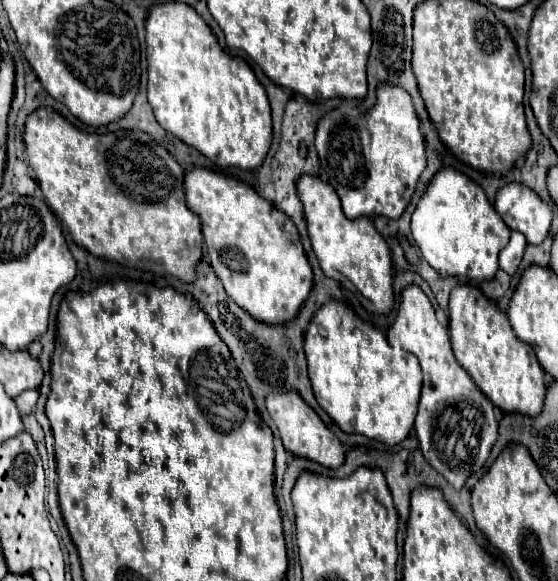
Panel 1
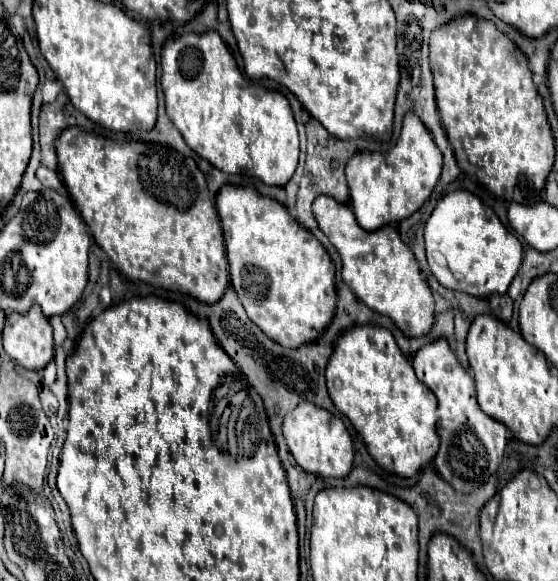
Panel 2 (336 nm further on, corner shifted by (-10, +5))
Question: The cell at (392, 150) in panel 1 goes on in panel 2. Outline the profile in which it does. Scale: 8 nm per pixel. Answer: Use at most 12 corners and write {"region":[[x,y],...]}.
{"region":[[412,111],[386,155],[356,153],[346,181],[366,231],[418,211],[442,171]]}

